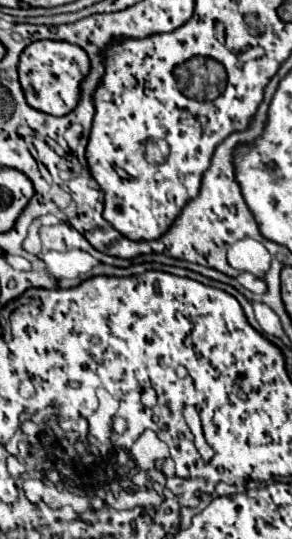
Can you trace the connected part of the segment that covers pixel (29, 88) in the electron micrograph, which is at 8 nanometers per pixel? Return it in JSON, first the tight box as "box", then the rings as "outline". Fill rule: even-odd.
{"box":[18,39,90,115],"outline":[[[42,39],[22,51],[18,73],[24,95],[32,107],[50,115],[68,115],[80,103],[80,85],[90,73],[90,57],[74,43]]]}

